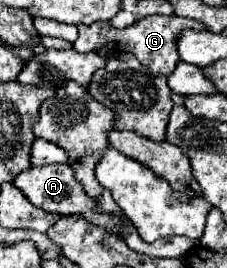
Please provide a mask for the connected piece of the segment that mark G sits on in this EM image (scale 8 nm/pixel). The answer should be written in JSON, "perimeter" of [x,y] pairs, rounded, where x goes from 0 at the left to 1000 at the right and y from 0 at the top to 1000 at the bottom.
{"perimeter":[[[656,60],[648,75],[612,75],[604,90],[586,90],[577,104],[542,104],[515,112],[498,104],[480,82],[445,82],[445,90],[357,90],[348,97],[348,142],[330,149],[322,179],[357,201],[374,194],[410,194],[445,172],[480,172],[507,190],[577,194],[630,246],[648,246],[683,284],[744,284],[762,269],[762,254],[789,231],[789,194],[780,194],[780,134],[824,112],[824,104],[859,104],[859,112],[903,112],[894,90],[877,90],[868,75],[841,67],[789,67],[789,60]]]}

